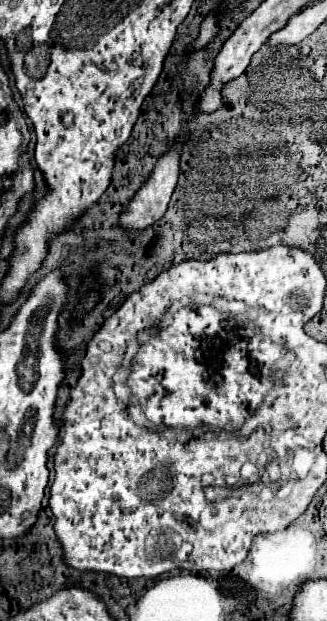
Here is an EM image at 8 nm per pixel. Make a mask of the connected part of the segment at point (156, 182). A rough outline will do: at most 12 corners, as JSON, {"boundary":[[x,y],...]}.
{"boundary":[[180,143],[164,155],[122,213],[124,227],[150,227],[178,181]]}

